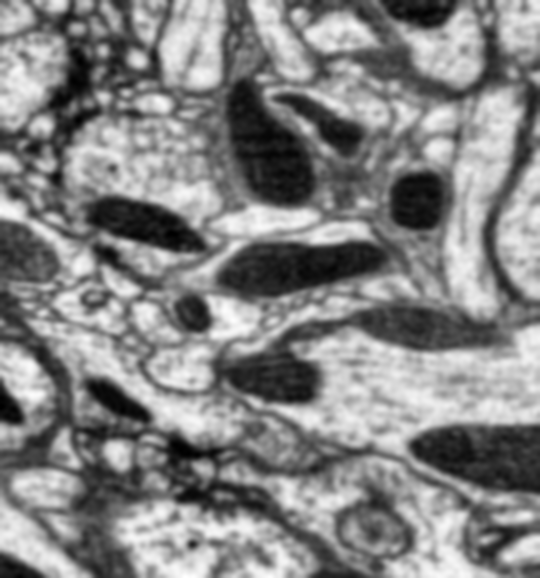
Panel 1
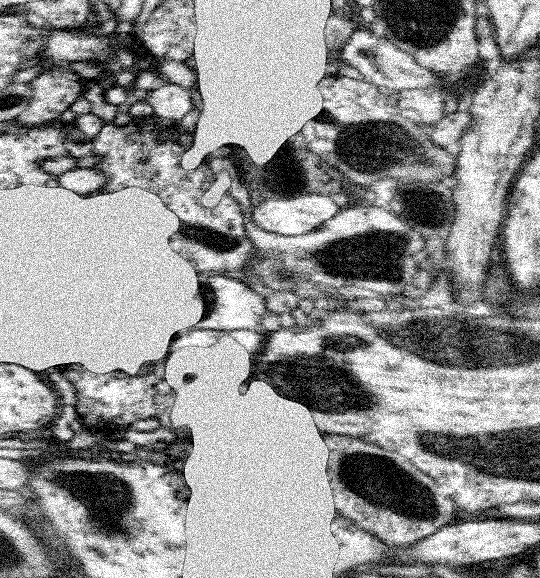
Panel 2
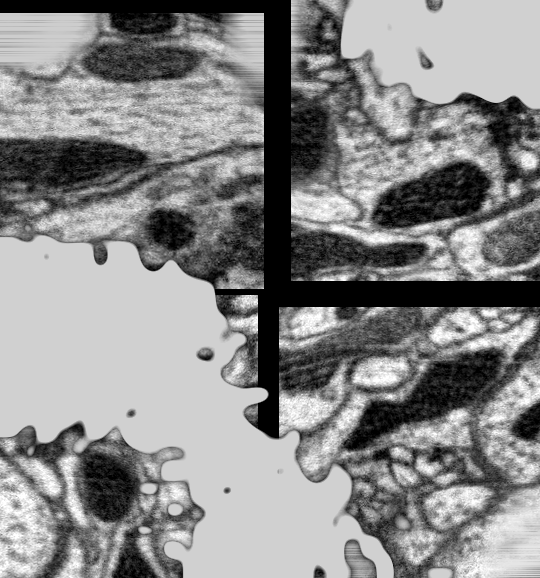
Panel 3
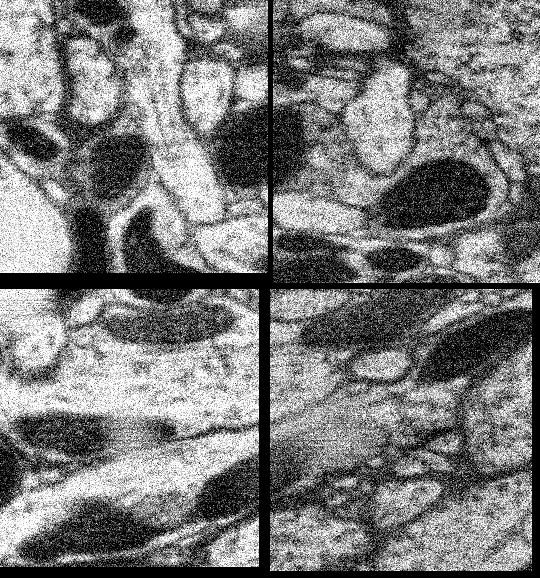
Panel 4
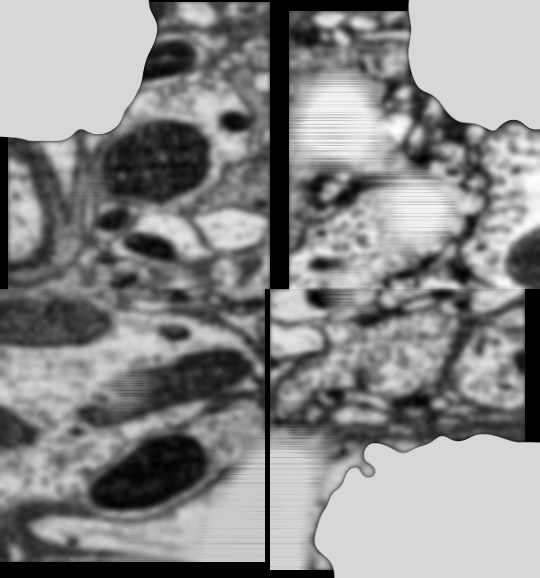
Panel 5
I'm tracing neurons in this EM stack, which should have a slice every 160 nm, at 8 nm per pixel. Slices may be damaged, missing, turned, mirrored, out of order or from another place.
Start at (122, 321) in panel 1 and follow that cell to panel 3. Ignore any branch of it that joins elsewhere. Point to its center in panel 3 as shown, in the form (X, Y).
(458, 325)

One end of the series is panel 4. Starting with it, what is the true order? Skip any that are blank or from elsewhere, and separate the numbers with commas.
4, 3, 1, 2, 5

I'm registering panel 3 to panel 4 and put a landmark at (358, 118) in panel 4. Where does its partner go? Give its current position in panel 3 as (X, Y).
(379, 122)

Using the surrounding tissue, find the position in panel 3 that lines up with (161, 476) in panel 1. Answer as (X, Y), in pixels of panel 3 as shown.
(391, 481)

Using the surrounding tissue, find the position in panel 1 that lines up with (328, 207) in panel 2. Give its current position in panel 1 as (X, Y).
(328, 213)

